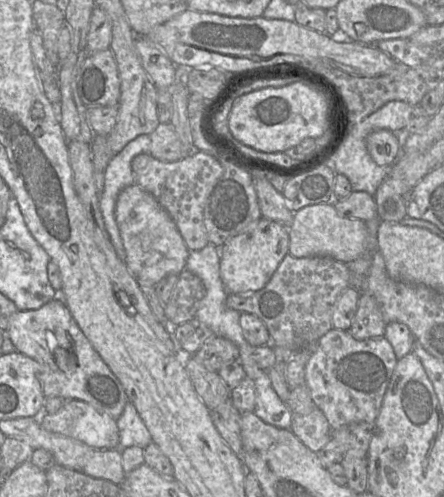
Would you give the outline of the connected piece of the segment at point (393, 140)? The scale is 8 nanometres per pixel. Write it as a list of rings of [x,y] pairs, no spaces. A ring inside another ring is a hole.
[[[386,129],[371,132],[366,138],[367,151],[381,167],[391,167],[400,155],[396,133]]]

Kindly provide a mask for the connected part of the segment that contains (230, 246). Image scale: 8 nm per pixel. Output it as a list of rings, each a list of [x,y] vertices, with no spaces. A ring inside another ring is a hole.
[[[261,217],[253,226],[230,238],[220,248],[220,277],[229,294],[253,293],[272,278],[289,253],[289,228]]]

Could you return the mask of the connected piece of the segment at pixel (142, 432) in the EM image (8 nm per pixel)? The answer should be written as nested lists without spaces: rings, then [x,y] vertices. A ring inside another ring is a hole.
[[[130,401],[126,403],[122,415],[117,419],[117,426],[120,436],[118,449],[132,446],[145,449],[153,443],[147,427]]]

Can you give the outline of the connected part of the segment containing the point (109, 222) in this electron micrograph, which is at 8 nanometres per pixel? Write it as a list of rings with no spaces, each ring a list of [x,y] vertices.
[[[139,135],[110,159],[105,172],[103,192],[99,198],[105,228],[118,257],[123,262],[126,252],[115,219],[116,202],[124,188],[135,184],[135,174],[131,168],[133,158],[148,153],[150,144],[150,135]]]

